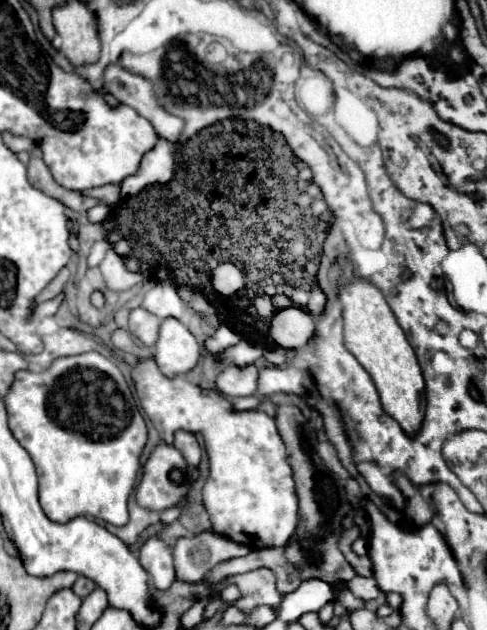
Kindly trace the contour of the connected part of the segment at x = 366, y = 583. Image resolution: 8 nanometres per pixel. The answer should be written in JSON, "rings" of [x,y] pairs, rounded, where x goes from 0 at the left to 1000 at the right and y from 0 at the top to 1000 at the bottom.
{"rings":[[[737,913],[721,925],[713,925],[713,932],[721,932],[725,944],[737,948],[737,951],[745,951],[745,954],[774,951],[774,944],[782,938],[778,929],[774,929],[774,922],[766,916],[737,916]]]}

